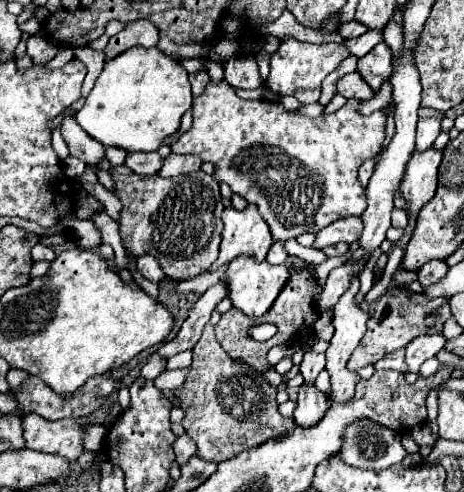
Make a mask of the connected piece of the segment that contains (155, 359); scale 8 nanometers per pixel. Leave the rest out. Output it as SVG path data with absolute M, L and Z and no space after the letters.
M153 353L151 357L149 357L149 361L143 365L143 369L141 369L141 377L145 377L145 379L155 379L159 373L163 373L166 369L167 359L163 359L161 355L157 355L157 353Z

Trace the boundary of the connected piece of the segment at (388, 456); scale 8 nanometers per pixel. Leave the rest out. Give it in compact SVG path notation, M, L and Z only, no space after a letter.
M357 419L345 427L343 445L337 455L351 467L383 471L399 463L407 451L397 431L381 427L371 419Z

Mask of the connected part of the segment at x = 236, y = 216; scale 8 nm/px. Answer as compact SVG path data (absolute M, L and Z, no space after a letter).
M247 205L243 211L237 211L233 207L225 209L221 219L225 223L225 229L219 257L207 271L227 265L233 257L239 255L249 255L255 261L265 261L265 255L273 245L273 237L255 205Z

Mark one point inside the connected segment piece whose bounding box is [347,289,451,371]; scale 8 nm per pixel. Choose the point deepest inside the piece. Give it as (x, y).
(400, 315)

